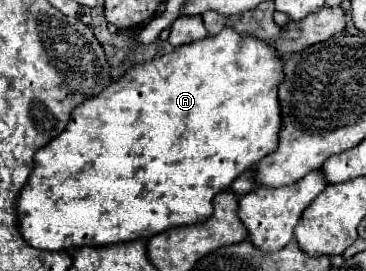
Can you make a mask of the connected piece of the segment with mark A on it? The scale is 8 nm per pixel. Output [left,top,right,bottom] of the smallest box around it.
[16,28,284,250]

